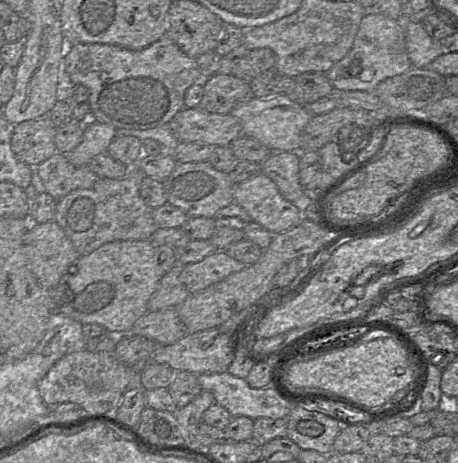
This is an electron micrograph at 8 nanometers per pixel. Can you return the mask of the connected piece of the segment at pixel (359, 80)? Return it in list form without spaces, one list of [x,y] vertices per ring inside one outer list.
[[[367,10],[360,22],[350,51],[325,75],[334,90],[373,92],[380,82],[411,68],[412,64],[406,50],[404,22],[391,19],[377,11]]]

